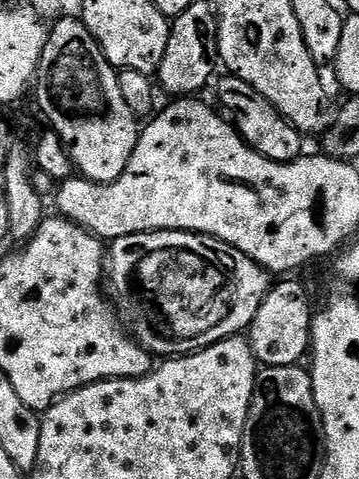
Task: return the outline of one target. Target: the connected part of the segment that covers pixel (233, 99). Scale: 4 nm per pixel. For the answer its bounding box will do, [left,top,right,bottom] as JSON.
[217,76,304,162]

